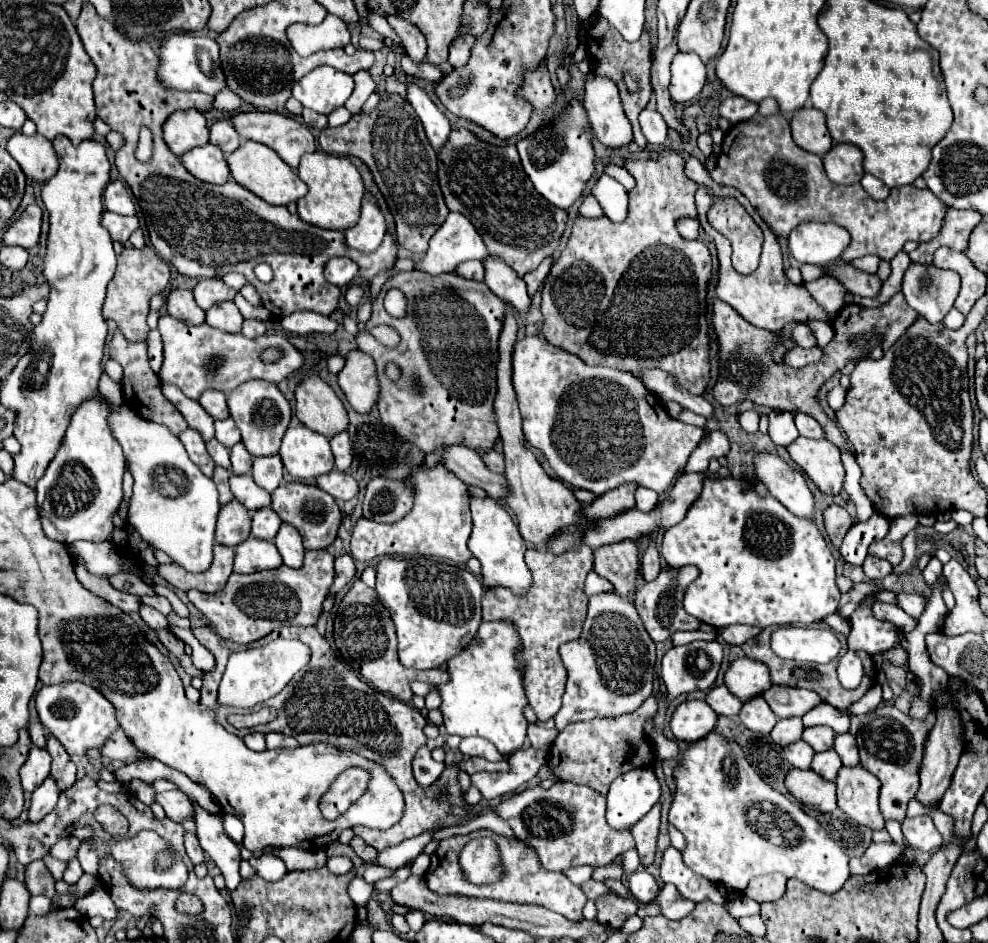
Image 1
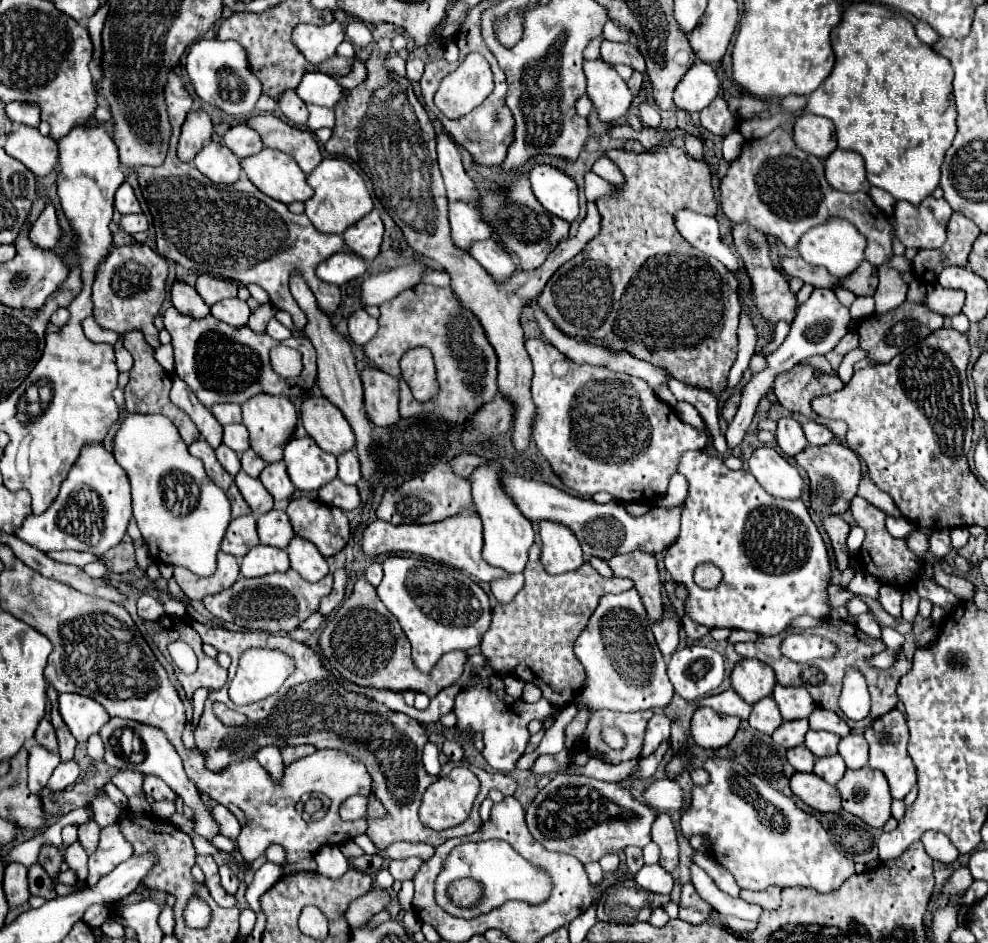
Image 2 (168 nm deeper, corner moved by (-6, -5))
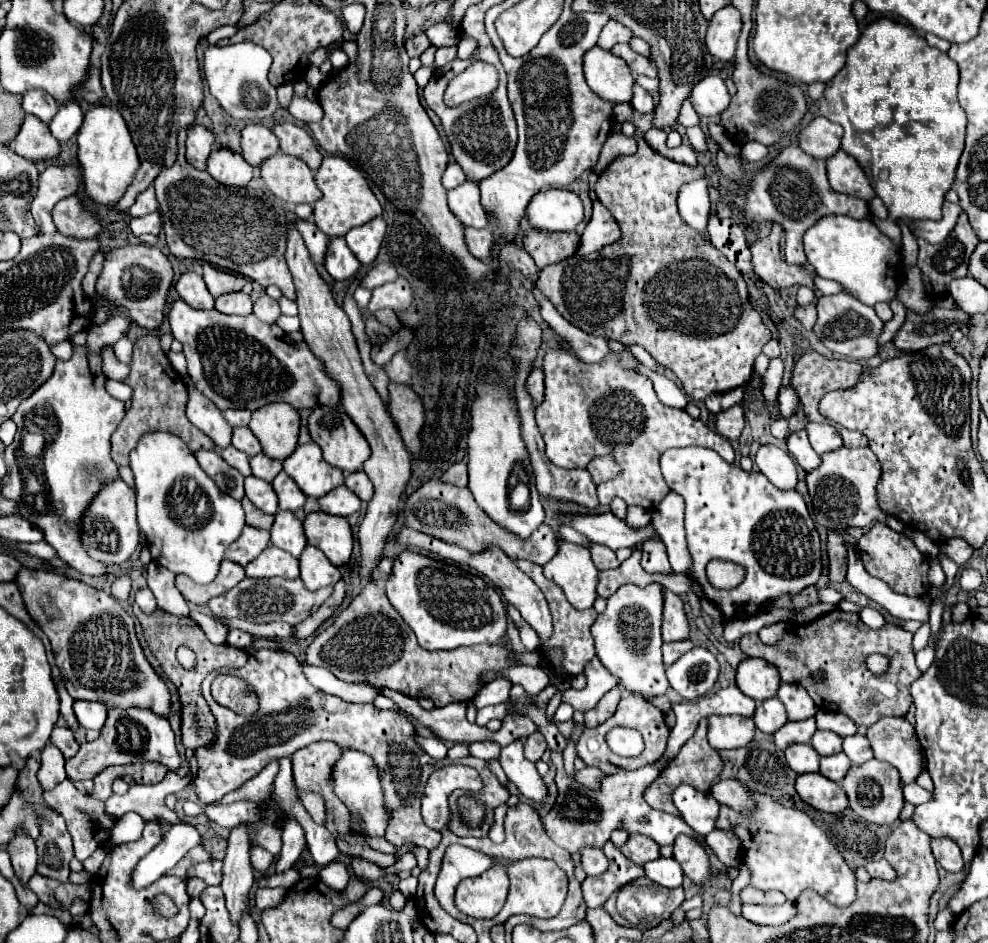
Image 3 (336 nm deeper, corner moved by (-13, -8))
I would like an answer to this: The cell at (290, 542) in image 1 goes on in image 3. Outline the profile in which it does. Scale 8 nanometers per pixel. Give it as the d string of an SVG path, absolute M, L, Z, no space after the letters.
M307 546L303 550L299 562L301 562L301 580L305 582L305 586L309 590L319 590L323 586L333 586L341 578L337 566L333 566L327 560L327 556L315 546Z

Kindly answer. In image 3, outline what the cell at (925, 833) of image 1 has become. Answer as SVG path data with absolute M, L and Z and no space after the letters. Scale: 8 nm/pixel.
M933 838L931 850L939 866L943 866L949 872L959 872L965 864L961 858L961 848L951 838Z

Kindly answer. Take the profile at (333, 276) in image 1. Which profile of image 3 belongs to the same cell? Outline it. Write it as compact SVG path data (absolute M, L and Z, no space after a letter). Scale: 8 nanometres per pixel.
M333 238L325 256L325 268L333 280L349 280L359 274L361 264L355 254L347 248L345 238Z

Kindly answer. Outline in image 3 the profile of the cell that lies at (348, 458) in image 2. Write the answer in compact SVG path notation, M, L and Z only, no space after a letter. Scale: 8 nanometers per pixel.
M357 470L357 472L351 472L347 478L345 478L345 486L355 492L363 502L369 502L371 496L373 496L373 484L371 480L367 478L367 474L363 470Z

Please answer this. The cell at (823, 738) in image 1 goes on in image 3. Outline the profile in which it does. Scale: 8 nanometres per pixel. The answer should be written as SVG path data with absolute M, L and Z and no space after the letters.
M817 730L811 738L811 746L817 750L819 756L831 756L841 752L841 736L829 730Z

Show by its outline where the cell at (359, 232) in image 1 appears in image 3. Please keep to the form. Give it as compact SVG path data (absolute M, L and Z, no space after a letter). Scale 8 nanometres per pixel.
M373 218L367 224L351 228L347 232L345 236L347 246L351 248L351 252L359 258L363 266L373 264L373 260L377 258L383 236L385 236L385 228L387 228L387 222L383 218Z

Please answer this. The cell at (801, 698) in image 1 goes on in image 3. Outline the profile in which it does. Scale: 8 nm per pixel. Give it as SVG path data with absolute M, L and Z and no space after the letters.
M781 684L777 698L785 704L789 720L807 720L817 714L817 708L803 686Z

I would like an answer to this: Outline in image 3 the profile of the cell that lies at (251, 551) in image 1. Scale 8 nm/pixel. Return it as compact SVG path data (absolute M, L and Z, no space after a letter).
M269 546L255 560L251 560L245 566L245 570L247 570L249 578L273 578L273 576L297 578L299 560L275 546Z

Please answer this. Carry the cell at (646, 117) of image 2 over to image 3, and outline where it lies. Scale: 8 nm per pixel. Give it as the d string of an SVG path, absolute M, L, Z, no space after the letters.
M639 84L633 86L633 100L631 106L641 112L641 114L653 114L655 112L655 102L647 90L643 90Z

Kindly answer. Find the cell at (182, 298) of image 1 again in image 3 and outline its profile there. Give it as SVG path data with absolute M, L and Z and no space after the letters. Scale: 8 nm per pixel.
M185 272L175 284L175 290L179 292L181 300L187 302L191 308L197 310L211 310L213 308L213 296L209 294L205 282L195 272Z

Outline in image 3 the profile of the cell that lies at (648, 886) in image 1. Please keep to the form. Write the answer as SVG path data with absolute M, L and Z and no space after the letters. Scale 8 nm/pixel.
M657 858L647 862L645 876L663 888L679 888L683 882L683 870L673 858Z

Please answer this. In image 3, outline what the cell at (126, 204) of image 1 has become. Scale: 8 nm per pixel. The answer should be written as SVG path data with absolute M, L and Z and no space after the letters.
M149 186L147 190L143 190L137 198L135 198L135 204L129 208L129 214L135 218L135 216L145 216L145 214L151 214L157 210L157 200L155 200L155 190L153 186Z

